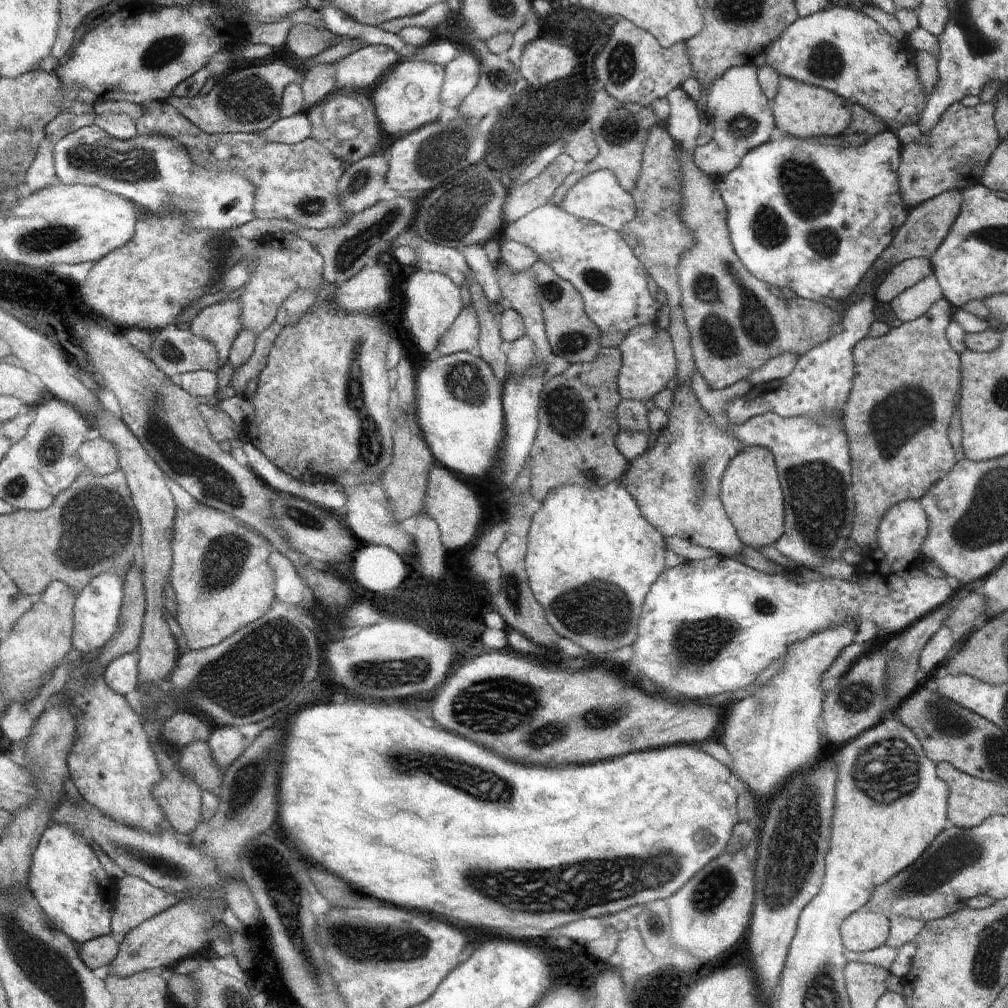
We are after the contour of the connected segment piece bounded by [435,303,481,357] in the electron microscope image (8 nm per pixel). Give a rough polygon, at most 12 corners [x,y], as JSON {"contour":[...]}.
{"contour":[[472,303],[439,339],[442,357],[477,350],[480,313]]}

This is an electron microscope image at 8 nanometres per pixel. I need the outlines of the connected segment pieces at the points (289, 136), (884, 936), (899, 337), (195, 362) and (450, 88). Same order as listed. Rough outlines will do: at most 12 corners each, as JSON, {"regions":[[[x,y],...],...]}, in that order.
{"regions":[[[306,112],[281,117],[260,136],[294,145],[311,137]],[[862,908],[842,922],[846,949],[865,953],[888,940],[889,920]],[[944,298],[853,348],[851,538],[957,464]],[[174,325],[158,330],[149,360],[170,379],[217,372],[211,343]],[[461,53],[445,67],[441,102],[458,108],[479,80],[479,60]]]}

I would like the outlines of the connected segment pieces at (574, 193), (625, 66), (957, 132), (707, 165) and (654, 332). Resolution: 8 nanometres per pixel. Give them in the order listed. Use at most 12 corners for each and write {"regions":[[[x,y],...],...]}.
{"regions":[[[612,172],[582,176],[560,207],[620,234],[637,210]],[[619,18],[594,60],[618,103],[652,106],[691,79],[682,43],[664,49]],[[996,102],[952,104],[930,146],[902,144],[909,210],[979,184],[1000,142]],[[755,64],[708,88],[696,166],[718,179],[778,134]],[[658,324],[633,327],[617,347],[620,399],[644,404],[677,374]]]}

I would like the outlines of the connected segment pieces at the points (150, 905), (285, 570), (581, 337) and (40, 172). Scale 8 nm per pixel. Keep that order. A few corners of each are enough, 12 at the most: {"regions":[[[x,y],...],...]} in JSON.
{"regions":[[[125,874],[116,881],[111,932],[125,937],[180,902]],[[270,554],[276,601],[298,606],[306,585],[289,558]],[[531,267],[555,357],[590,363],[601,350],[576,288]],[[43,138],[27,170],[31,192],[59,183],[54,145]]]}

